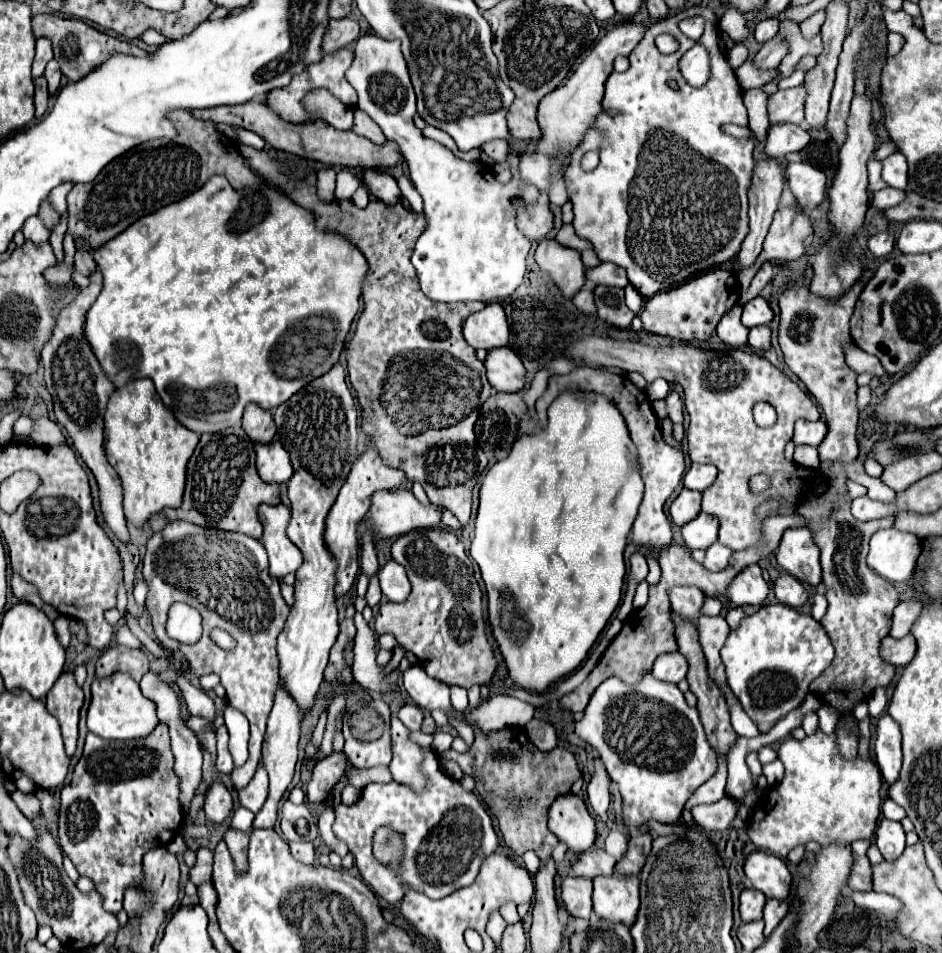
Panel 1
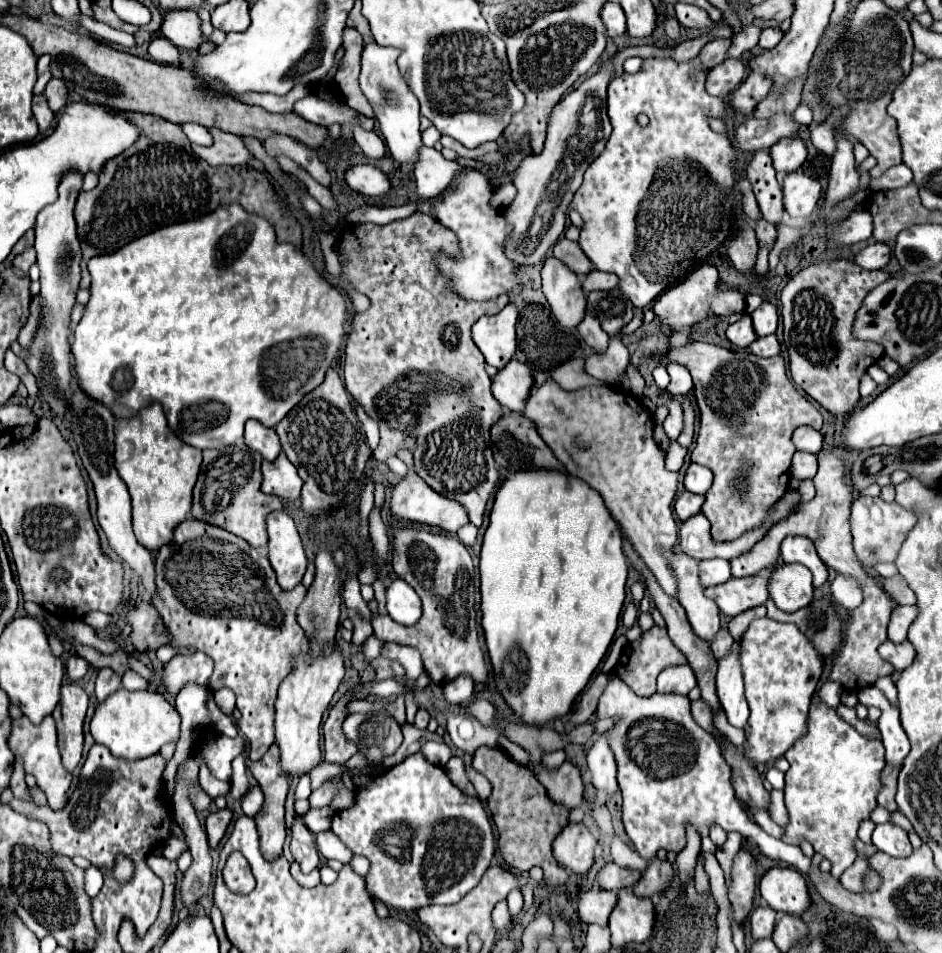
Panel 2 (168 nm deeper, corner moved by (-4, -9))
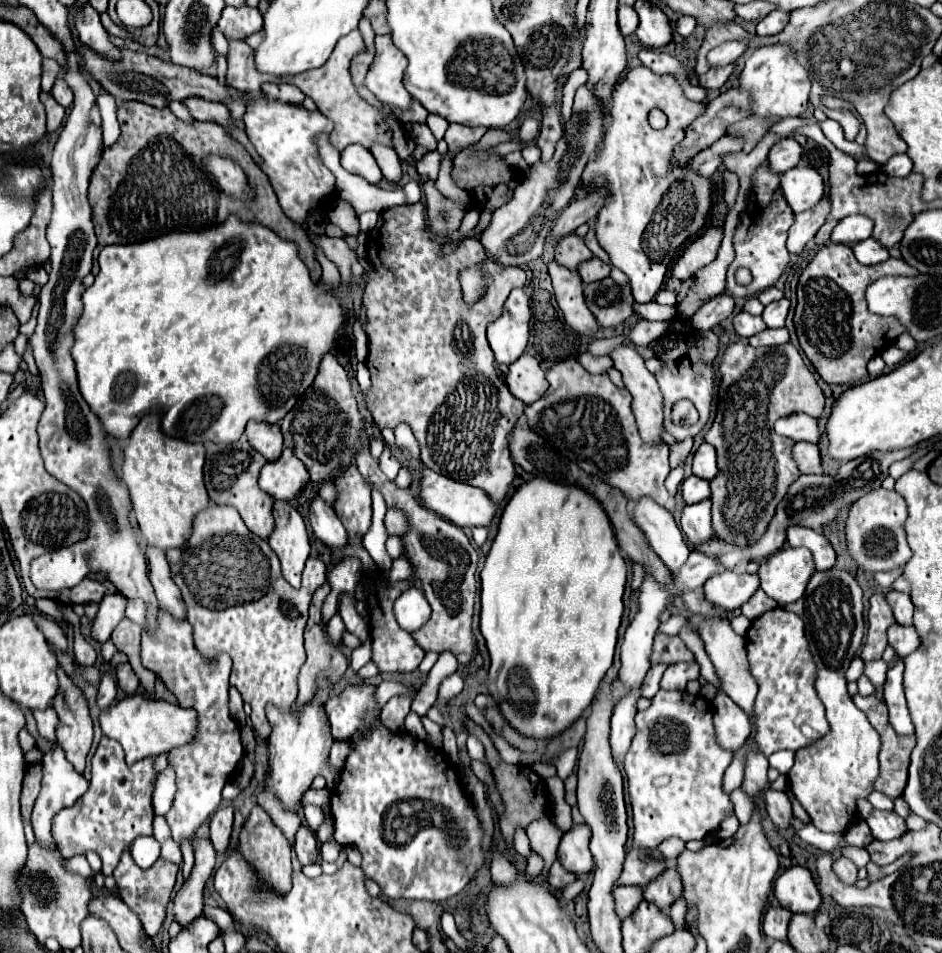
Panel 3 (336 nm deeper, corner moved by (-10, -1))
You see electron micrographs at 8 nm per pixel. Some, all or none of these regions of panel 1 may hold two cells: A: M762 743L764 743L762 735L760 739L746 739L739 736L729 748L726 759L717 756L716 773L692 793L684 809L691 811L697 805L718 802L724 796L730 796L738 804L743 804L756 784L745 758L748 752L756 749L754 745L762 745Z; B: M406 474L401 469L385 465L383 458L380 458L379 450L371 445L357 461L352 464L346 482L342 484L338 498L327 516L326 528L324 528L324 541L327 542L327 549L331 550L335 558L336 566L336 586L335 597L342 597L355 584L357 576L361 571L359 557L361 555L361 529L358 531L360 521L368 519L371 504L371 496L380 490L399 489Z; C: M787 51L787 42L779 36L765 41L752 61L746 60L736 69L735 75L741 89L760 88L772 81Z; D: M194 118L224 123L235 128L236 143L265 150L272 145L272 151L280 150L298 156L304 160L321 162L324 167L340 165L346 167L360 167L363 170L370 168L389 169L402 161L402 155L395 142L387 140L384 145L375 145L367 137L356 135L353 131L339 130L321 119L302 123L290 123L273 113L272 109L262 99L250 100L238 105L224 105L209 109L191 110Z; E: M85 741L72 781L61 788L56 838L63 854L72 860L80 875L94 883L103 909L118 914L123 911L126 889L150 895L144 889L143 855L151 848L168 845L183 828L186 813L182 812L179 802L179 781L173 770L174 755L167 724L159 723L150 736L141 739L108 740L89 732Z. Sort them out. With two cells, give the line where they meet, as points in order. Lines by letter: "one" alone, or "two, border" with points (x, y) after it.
A: two, border (726, 759), (724, 792), (727, 795)
B: one
C: two, border (752, 61), (761, 70), (776, 69)
D: two, border (235, 128), (245, 128), (255, 132), (267, 145)
E: one

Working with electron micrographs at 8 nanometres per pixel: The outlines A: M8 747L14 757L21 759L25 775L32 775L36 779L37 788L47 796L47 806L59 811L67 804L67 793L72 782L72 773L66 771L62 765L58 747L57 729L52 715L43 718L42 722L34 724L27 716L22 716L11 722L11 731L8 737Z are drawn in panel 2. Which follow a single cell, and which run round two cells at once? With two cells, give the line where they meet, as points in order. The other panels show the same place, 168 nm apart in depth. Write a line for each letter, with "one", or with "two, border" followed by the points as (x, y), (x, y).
A: one

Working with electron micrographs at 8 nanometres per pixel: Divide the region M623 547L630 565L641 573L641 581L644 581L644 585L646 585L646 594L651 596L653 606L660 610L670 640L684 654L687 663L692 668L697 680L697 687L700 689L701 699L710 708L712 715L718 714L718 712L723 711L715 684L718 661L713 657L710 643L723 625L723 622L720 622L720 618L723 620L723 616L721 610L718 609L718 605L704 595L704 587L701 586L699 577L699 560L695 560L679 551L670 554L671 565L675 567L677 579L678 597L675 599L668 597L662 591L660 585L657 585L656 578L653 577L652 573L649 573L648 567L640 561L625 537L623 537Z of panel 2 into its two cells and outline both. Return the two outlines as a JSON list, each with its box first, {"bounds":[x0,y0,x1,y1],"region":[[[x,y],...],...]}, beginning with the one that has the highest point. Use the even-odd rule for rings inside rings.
[{"bounds":[623,537,723,715],"region":[[[623,537],[623,547],[630,565],[641,573],[641,581],[644,581],[644,585],[646,585],[646,594],[651,596],[653,606],[660,610],[660,615],[665,620],[667,634],[670,637],[670,640],[672,640],[674,646],[684,654],[687,663],[690,668],[692,668],[697,680],[697,687],[700,689],[701,699],[710,708],[712,715],[718,714],[718,712],[723,711],[715,684],[718,661],[713,657],[710,643],[704,641],[701,636],[694,633],[694,629],[692,629],[692,625],[688,620],[688,616],[686,611],[684,611],[682,604],[680,604],[677,599],[668,597],[666,593],[662,591],[660,585],[657,585],[656,578],[653,577],[652,573],[649,573],[648,567],[640,561],[640,558],[637,557],[635,550],[629,545],[628,540],[625,537]]]},{"bounds":[670,551,723,643],"region":[[[679,551],[670,554],[677,579],[677,600],[682,604],[694,633],[711,643],[723,622],[721,610],[710,598],[705,597],[699,577],[699,560]]]}]

